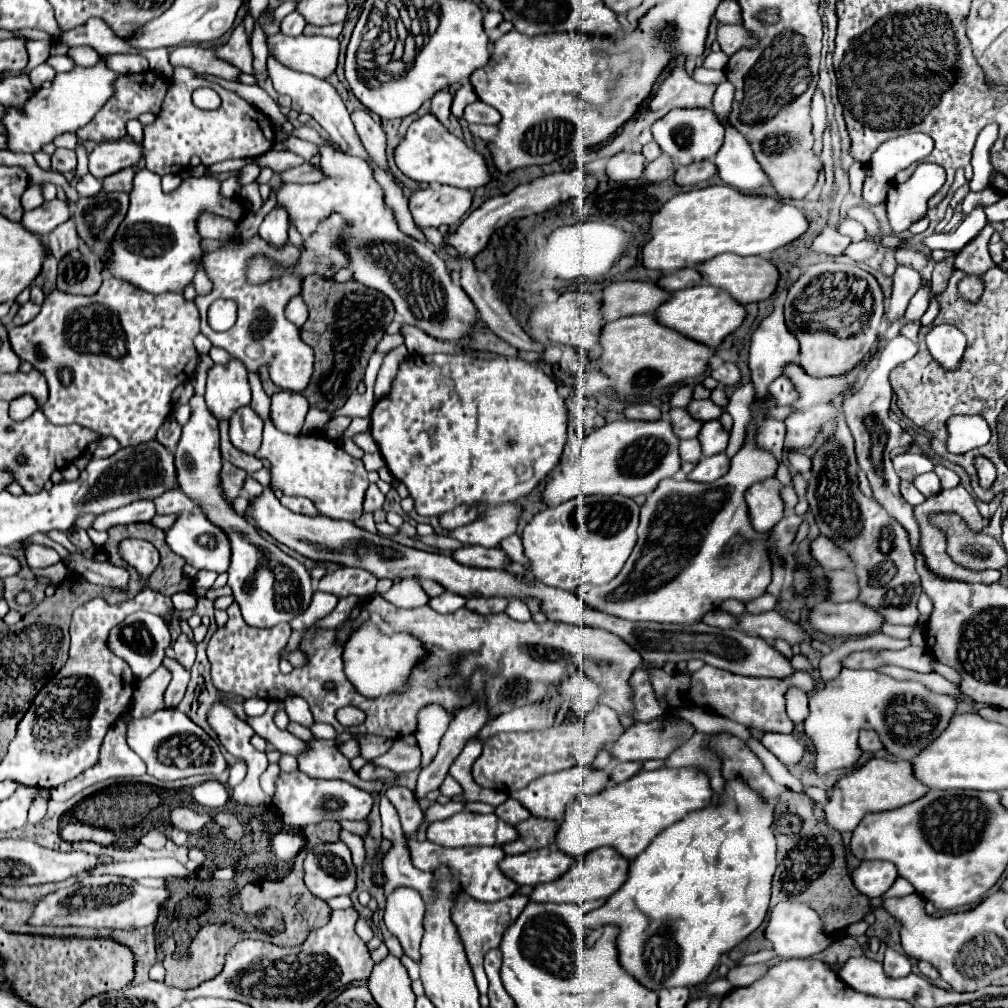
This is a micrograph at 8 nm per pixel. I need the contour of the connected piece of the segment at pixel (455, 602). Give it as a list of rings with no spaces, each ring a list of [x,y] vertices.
[[[444,592],[442,596],[436,596],[436,598],[431,598],[428,605],[435,611],[441,614],[448,614],[455,612],[456,610],[462,608],[466,604],[466,598],[454,594],[454,592]]]

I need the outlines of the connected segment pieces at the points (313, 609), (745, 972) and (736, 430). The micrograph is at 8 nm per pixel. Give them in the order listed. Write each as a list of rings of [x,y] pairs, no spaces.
[[[314,592],[312,604],[310,604],[300,616],[296,616],[296,618],[290,622],[290,626],[292,626],[294,630],[304,630],[304,628],[312,626],[318,618],[328,616],[328,614],[334,610],[336,604],[338,604],[338,598],[334,598],[334,596],[330,596],[330,594],[324,594],[324,592]]]
[[[752,964],[752,966],[738,966],[728,972],[728,980],[740,988],[740,986],[750,986],[752,982],[760,980],[762,974],[770,970],[770,964]]]
[[[740,384],[728,406],[726,406],[726,412],[732,416],[734,420],[734,426],[732,426],[732,432],[730,432],[730,444],[726,448],[726,454],[732,458],[740,448],[742,448],[742,438],[744,438],[744,432],[746,432],[746,424],[750,422],[750,400],[754,398],[754,388],[752,384]]]

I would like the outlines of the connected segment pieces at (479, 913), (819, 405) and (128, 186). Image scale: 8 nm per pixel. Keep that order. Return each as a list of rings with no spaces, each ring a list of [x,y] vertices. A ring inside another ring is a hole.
[[[466,892],[458,894],[454,898],[454,906],[452,906],[452,920],[458,928],[458,934],[464,942],[464,948],[466,948],[466,954],[468,954],[468,960],[470,960],[470,966],[474,970],[474,978],[476,978],[476,986],[480,990],[480,994],[486,994],[488,990],[488,978],[484,974],[484,966],[482,966],[482,960],[484,960],[484,954],[492,948],[498,948],[500,946],[500,938],[504,934],[504,930],[520,916],[520,912],[524,910],[524,906],[530,902],[528,896],[512,896],[512,898],[504,898],[500,902],[478,902],[474,900],[472,896],[468,896]]]
[[[790,364],[790,368],[786,368],[786,376],[794,382],[794,386],[798,388],[798,394],[800,398],[792,404],[796,408],[796,412],[786,418],[786,428],[788,428],[788,434],[786,434],[786,442],[784,442],[784,448],[786,450],[800,450],[800,448],[808,448],[820,426],[818,424],[824,424],[830,420],[830,416],[834,416],[836,408],[840,408],[840,402],[834,402],[834,398],[844,392],[854,380],[860,380],[860,370],[862,370],[862,364],[860,368],[854,368],[854,372],[848,372],[846,376],[836,376],[836,378],[814,378],[814,376],[808,376],[806,372],[802,372],[800,366],[796,364]]]
[[[126,168],[122,172],[116,172],[114,176],[108,176],[102,180],[102,188],[106,192],[116,192],[122,190],[126,194],[130,194],[132,190],[132,180],[134,180],[134,168]]]

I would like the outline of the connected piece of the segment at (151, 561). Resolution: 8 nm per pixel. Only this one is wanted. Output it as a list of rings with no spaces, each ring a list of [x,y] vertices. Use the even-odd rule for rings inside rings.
[[[124,540],[120,552],[128,564],[132,564],[142,578],[148,578],[158,566],[158,550],[146,540]]]

